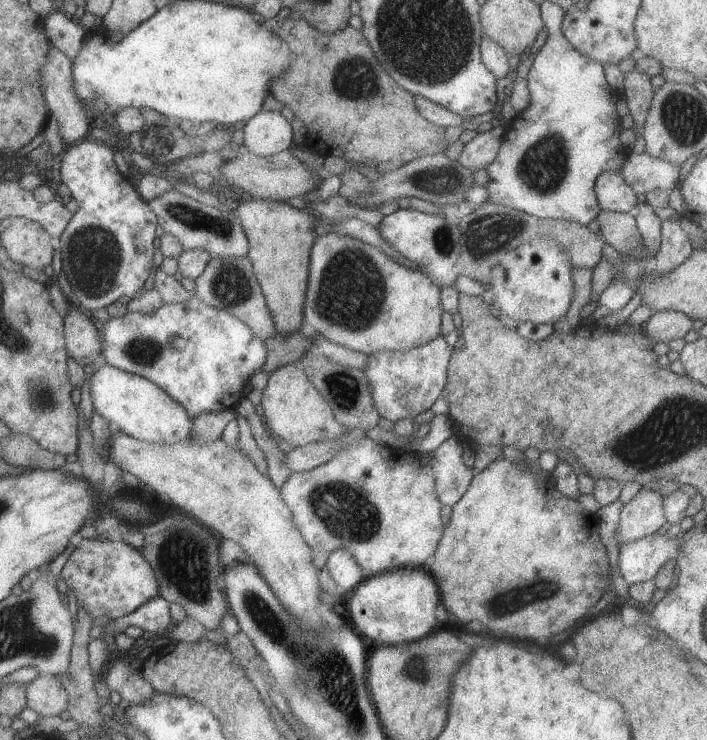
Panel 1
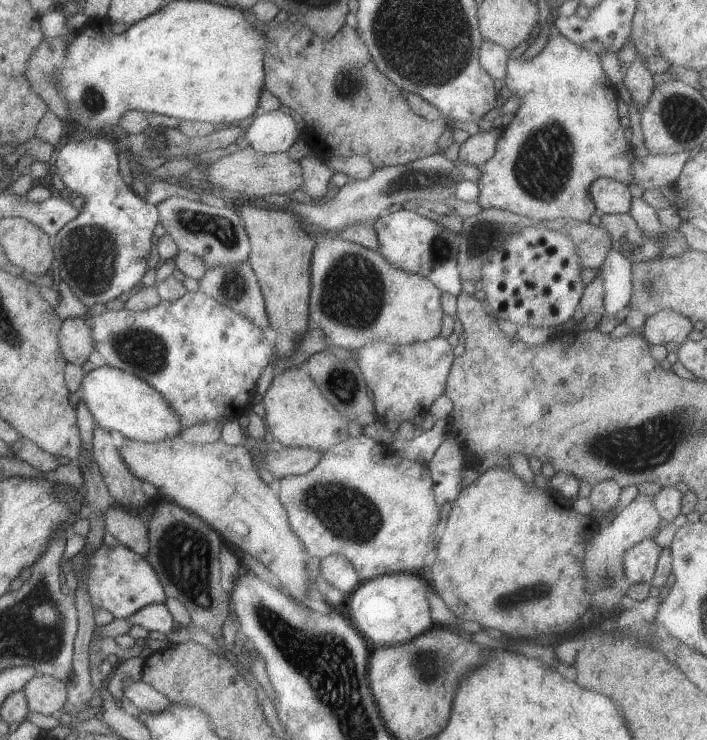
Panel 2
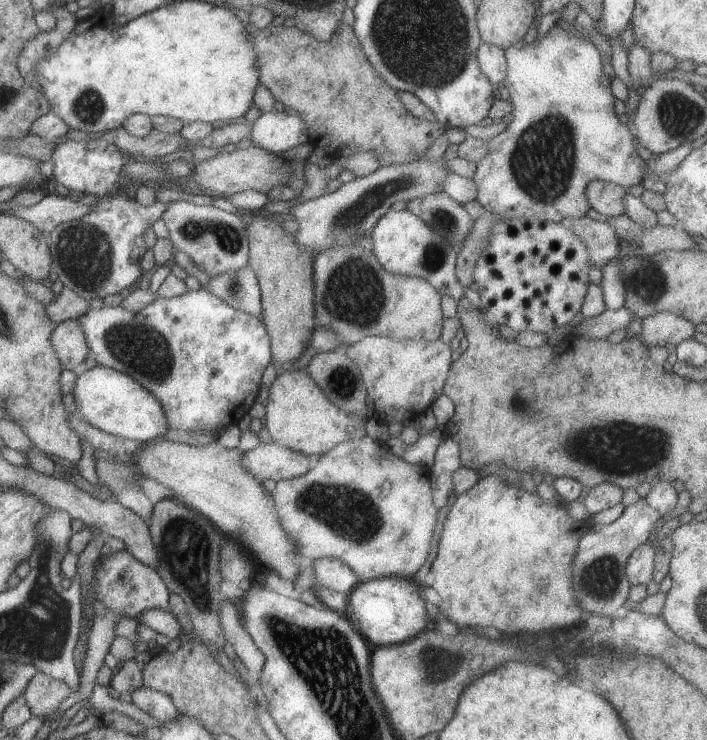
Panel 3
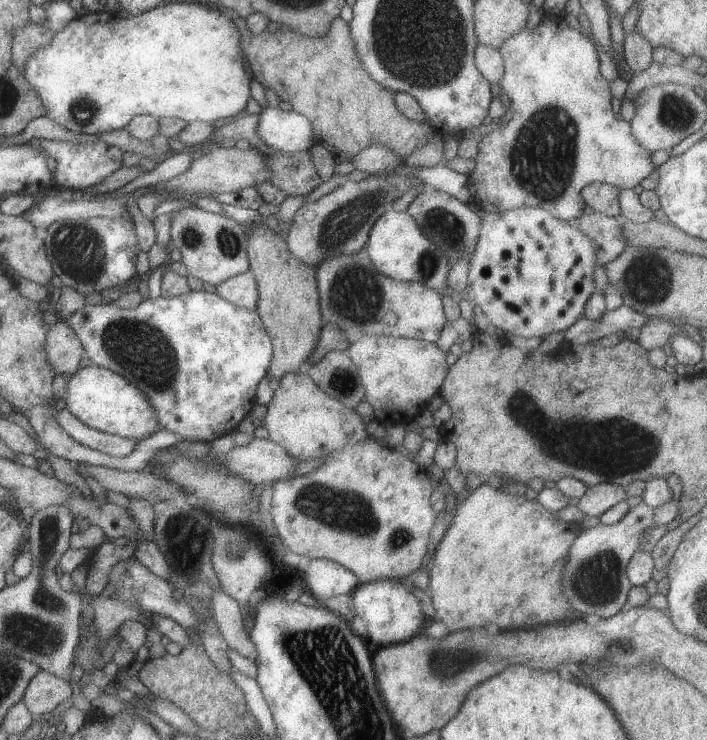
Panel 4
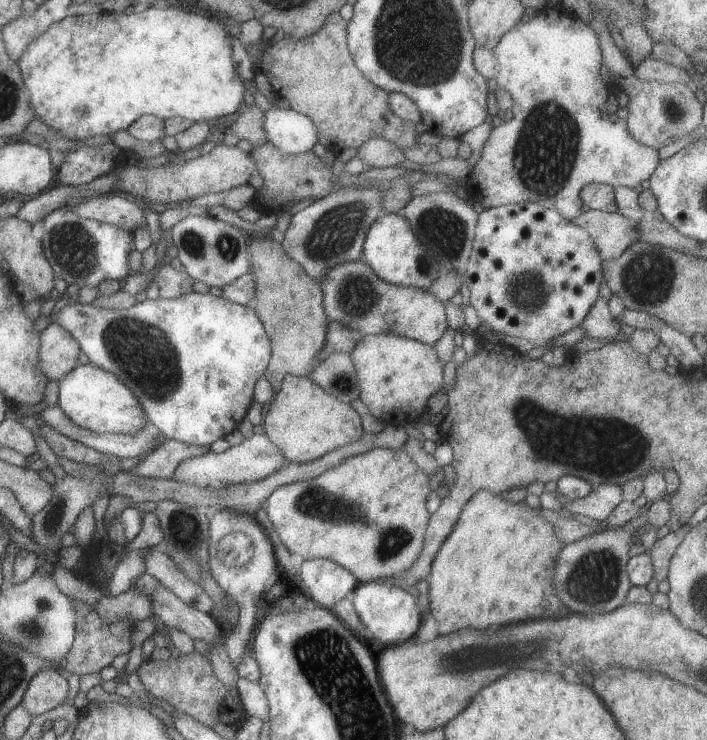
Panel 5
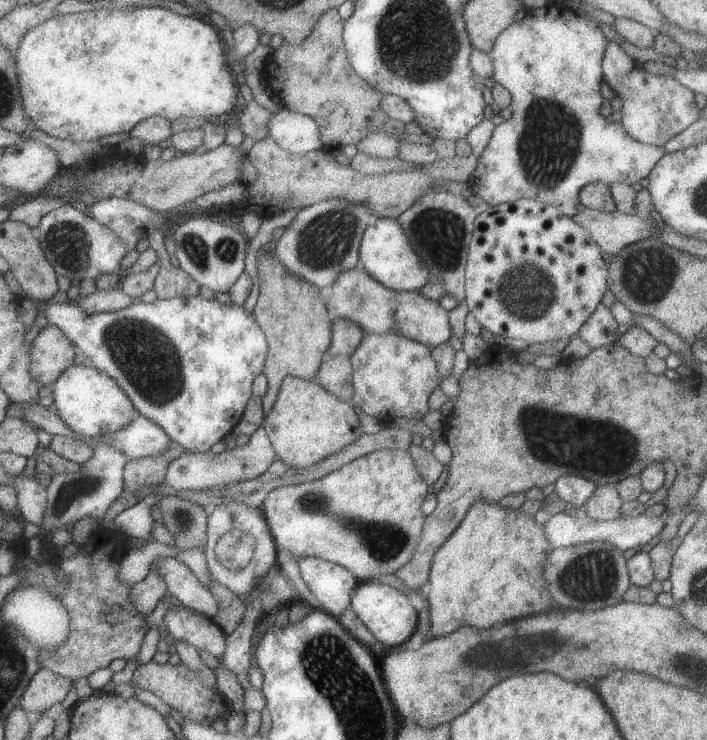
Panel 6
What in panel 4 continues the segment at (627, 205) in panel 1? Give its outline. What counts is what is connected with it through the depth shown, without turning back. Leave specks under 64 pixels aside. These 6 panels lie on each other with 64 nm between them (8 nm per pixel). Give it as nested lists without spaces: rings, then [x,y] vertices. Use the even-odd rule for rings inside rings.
[[[589,184],[581,190],[585,206],[591,206],[595,214],[617,218],[621,216],[619,208],[619,188],[611,184]]]

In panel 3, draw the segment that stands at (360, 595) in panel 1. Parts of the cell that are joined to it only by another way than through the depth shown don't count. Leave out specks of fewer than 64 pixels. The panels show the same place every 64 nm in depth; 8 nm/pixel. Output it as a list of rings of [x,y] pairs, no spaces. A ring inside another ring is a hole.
[[[387,576],[387,578],[377,578],[357,584],[357,588],[347,594],[351,622],[357,622],[355,624],[357,632],[379,648],[409,642],[433,626],[433,620],[425,610],[427,602],[421,600],[419,594],[421,594],[421,586],[413,582],[413,578]]]

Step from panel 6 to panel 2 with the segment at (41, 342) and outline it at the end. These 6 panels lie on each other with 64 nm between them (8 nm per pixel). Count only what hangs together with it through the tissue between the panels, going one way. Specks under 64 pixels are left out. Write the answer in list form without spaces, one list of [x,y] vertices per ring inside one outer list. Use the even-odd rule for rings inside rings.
[[[67,318],[61,324],[59,332],[59,348],[67,364],[83,366],[91,352],[95,352],[95,340],[91,334],[91,326],[85,318]]]

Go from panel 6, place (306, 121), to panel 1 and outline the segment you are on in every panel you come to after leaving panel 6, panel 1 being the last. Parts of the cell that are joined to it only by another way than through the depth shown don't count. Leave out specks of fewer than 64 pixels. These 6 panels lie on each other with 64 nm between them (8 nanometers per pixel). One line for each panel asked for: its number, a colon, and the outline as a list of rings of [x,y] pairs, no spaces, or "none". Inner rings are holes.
1: [[[259,112],[243,126],[243,146],[257,156],[275,156],[293,146],[291,122],[281,112]]]
2: [[[259,112],[245,130],[249,148],[269,156],[287,152],[297,142],[297,124],[293,116],[275,112]]]
3: [[[271,110],[253,122],[249,138],[253,146],[269,154],[283,154],[307,142],[307,126],[301,116],[293,112]]]
4: [[[265,108],[257,122],[259,138],[279,154],[309,152],[313,142],[313,128],[309,118],[289,108]]]
5: [[[275,104],[265,112],[263,130],[269,144],[291,156],[309,152],[319,142],[313,120],[281,104]]]

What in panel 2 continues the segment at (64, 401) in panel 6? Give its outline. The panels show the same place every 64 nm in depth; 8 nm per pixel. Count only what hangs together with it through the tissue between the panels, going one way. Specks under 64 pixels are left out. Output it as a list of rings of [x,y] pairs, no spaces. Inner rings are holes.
[[[101,366],[91,370],[83,382],[83,402],[87,404],[93,422],[97,426],[103,426],[105,430],[117,430],[123,434],[125,440],[137,440],[137,442],[165,442],[177,438],[185,428],[179,420],[177,412],[167,404],[167,400],[145,380],[137,378],[135,374],[127,374],[123,370]]]

